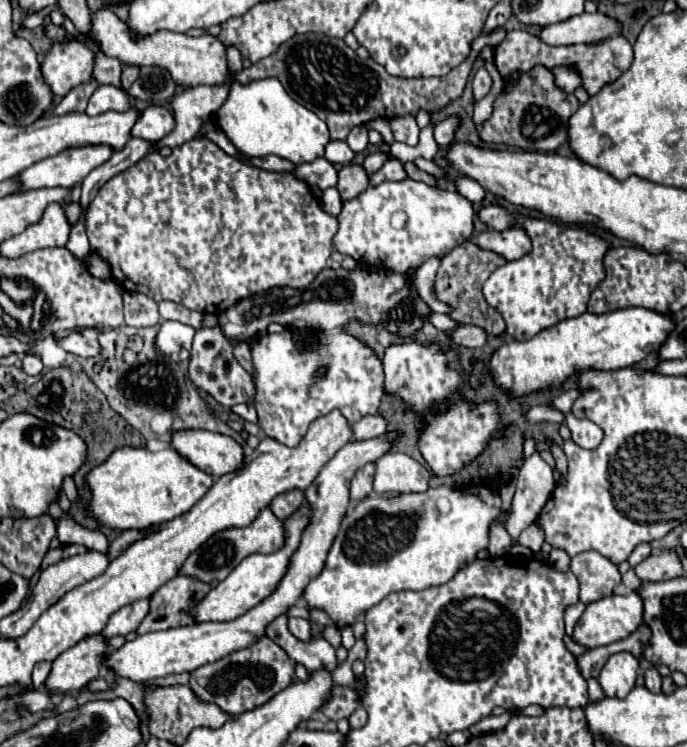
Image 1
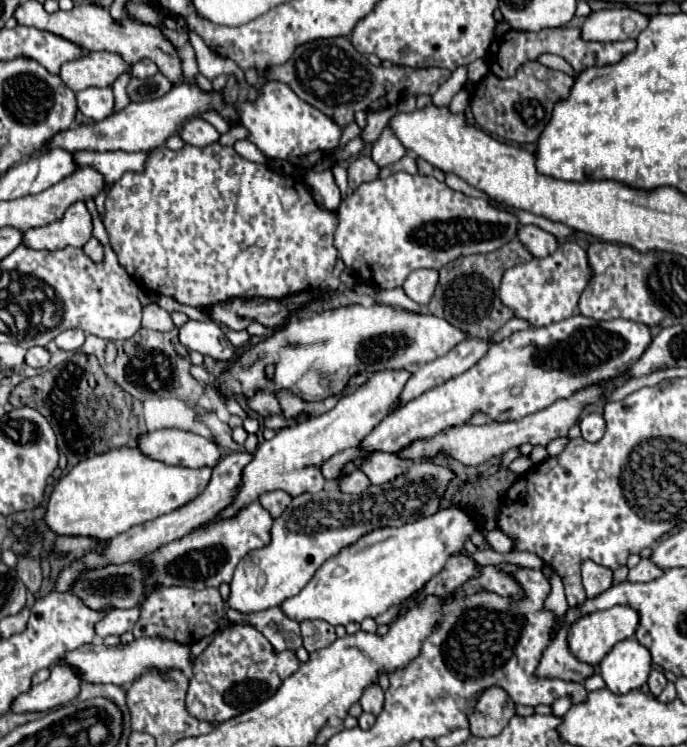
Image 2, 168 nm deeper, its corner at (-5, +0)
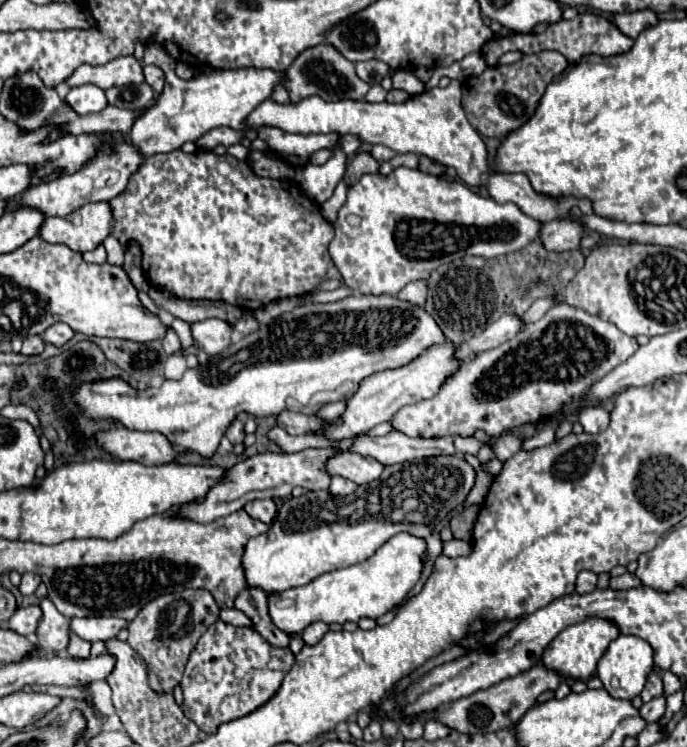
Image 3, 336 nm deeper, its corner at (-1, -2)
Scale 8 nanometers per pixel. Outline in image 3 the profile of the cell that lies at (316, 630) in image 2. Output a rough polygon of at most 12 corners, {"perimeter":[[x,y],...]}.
{"perimeter":[[318,623],[304,629],[302,639],[306,645],[316,643],[326,635],[328,625]]}

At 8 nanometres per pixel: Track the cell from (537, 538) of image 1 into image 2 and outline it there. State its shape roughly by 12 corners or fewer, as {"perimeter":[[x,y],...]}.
{"perimeter":[[498,529],[486,535],[490,549],[498,553],[512,551],[514,543]]}

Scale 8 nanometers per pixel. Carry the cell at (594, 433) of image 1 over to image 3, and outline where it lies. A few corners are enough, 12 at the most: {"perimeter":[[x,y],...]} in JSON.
{"perimeter":[[588,407],[580,415],[586,433],[608,427],[610,415],[602,407]]}

